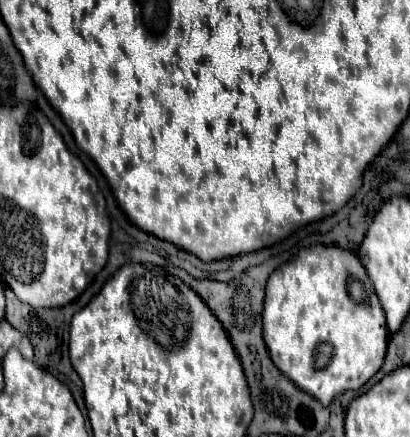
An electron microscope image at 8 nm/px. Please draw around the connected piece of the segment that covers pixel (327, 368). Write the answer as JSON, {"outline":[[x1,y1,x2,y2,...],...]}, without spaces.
{"outline":[[315,244,305,248,295,260,271,272,263,310,263,338,273,364,293,384,315,396,323,406,329,406,335,396,345,390,361,388,381,368,387,352,389,330,385,324,385,310,375,296,361,260,349,250]]}

